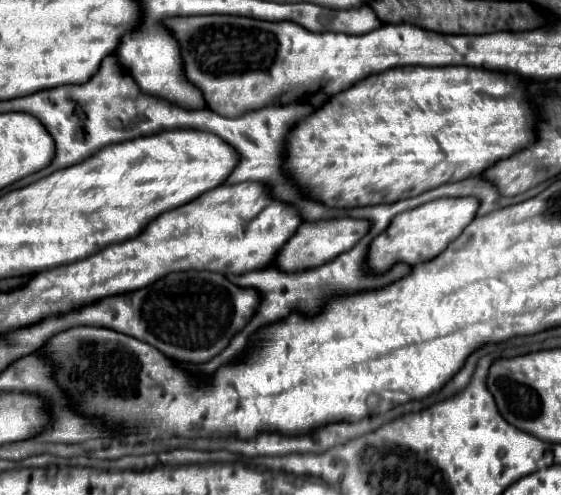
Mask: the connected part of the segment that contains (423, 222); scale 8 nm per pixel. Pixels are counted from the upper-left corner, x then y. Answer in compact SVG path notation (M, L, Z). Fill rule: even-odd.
M441 197L429 201L413 211L405 211L393 219L387 231L383 231L369 249L369 267L375 271L389 269L395 261L405 261L415 265L419 261L429 261L439 255L451 241L455 241L463 229L477 217L479 199L477 197Z

